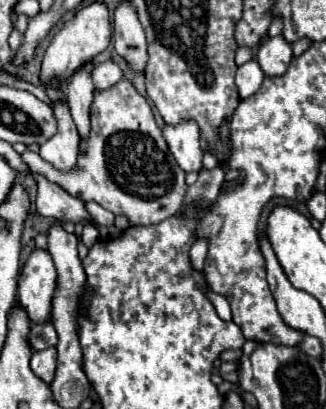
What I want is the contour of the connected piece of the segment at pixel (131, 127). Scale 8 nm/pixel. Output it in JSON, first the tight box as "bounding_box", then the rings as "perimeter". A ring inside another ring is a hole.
{"bounding_box":[21,80,187,226],"perimeter":[[[121,80],[111,90],[95,92],[95,102],[91,108],[91,134],[85,142],[81,142],[81,154],[77,160],[77,166],[71,172],[61,174],[59,170],[53,170],[49,162],[45,162],[41,156],[37,156],[31,150],[25,150],[21,154],[23,162],[29,166],[31,172],[43,174],[49,182],[59,184],[63,190],[73,194],[75,198],[81,198],[83,202],[97,202],[115,216],[127,216],[129,226],[151,226],[159,224],[181,208],[181,198],[185,196],[187,184],[185,184],[185,172],[177,166],[175,158],[171,156],[167,142],[161,134],[161,128],[157,126],[151,106],[147,100],[133,88],[131,82]]]}

